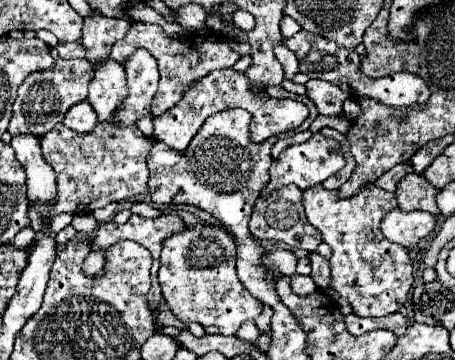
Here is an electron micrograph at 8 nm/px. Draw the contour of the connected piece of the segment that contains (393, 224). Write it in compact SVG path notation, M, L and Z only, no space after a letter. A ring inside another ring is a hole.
M394 209L382 219L380 231L388 241L394 241L402 247L410 247L416 245L422 237L430 235L436 227L436 221L438 219L426 211L404 213L400 209Z

